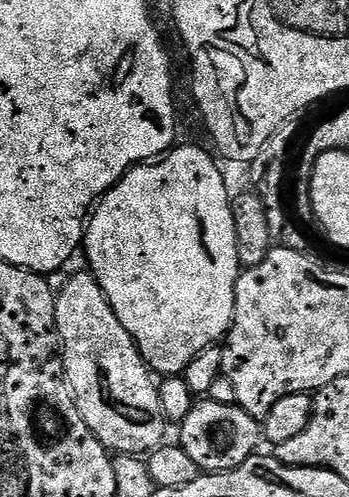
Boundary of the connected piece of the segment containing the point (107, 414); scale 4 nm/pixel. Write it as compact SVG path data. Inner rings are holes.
M76 271L55 298L65 379L91 433L112 453L142 457L164 443L163 431L169 428L161 410L157 380L144 364L135 339L113 314L95 277L82 271Z

